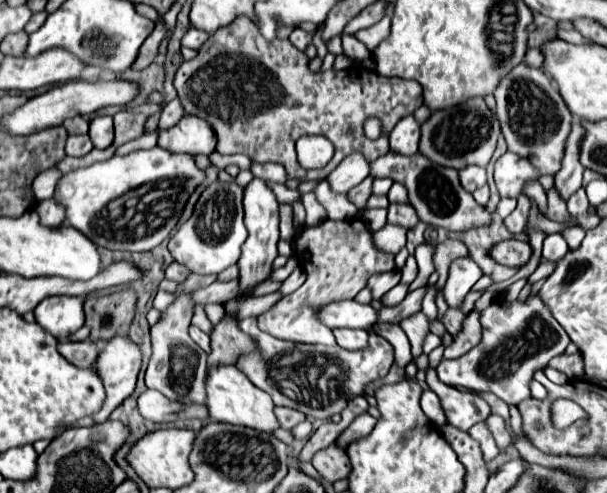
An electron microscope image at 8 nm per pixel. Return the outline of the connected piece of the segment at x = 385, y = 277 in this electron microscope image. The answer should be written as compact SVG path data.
M389 271L389 273L377 273L369 277L367 287L373 293L373 299L381 299L389 289L393 289L401 281L399 271Z

